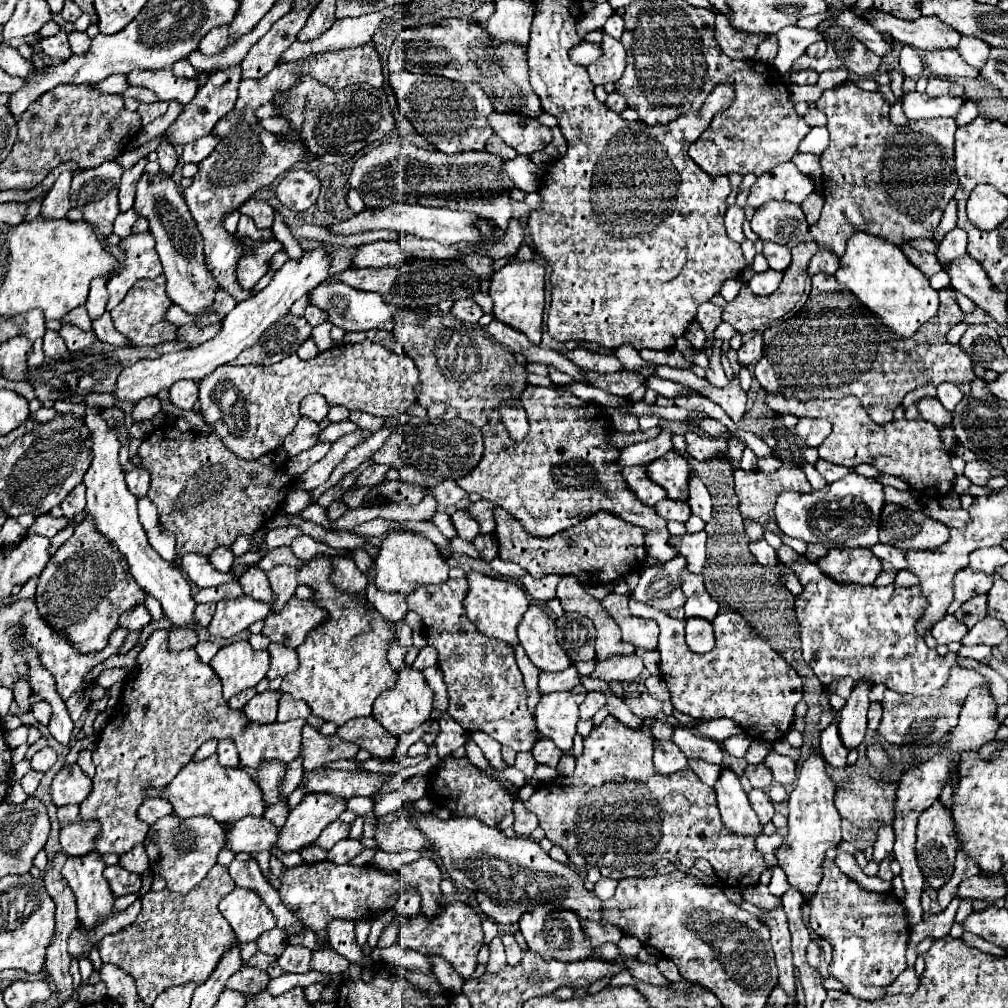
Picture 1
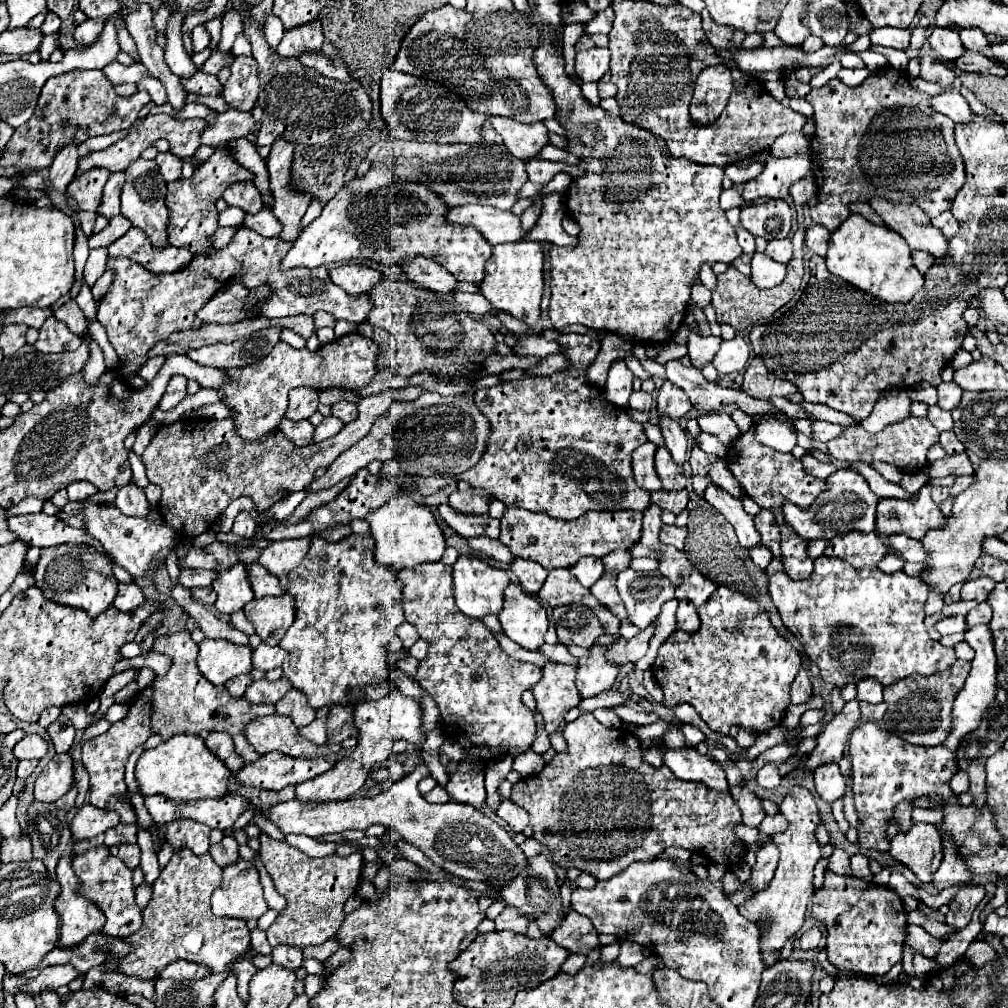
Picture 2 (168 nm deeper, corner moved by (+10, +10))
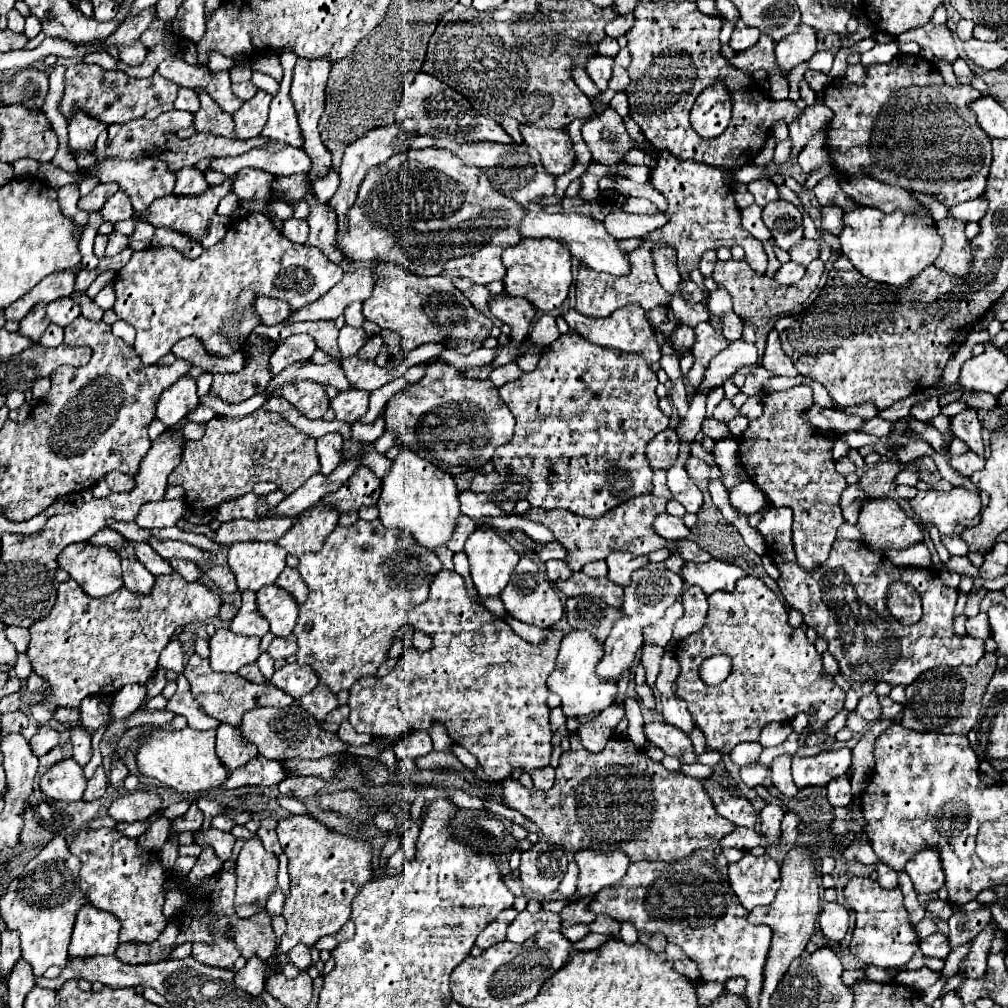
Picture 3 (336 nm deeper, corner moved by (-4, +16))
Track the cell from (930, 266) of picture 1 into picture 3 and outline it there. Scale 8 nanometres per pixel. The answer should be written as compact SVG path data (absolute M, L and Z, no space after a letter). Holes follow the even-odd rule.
M944 218L936 222L936 230L942 236L944 244L934 266L952 276L964 276L972 260L970 242L964 236L964 226L966 222L954 220L954 218Z

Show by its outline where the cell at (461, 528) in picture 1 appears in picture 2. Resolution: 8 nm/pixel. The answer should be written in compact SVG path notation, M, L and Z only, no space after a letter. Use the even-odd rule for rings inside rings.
M468 490L468 492L452 492L450 494L450 506L458 512L468 512L468 514L486 514L490 502L494 500L494 496L488 496L476 492L476 490Z

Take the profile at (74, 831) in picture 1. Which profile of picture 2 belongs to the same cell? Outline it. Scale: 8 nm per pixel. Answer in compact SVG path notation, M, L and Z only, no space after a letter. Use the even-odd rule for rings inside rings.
M84 804L70 824L74 840L90 840L120 824L120 814L116 810L102 810L94 804Z

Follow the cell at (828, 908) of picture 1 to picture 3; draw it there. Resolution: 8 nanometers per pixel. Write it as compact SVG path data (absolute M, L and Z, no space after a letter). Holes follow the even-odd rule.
M862 876L850 878L842 890L844 904L856 912L856 926L850 940L850 954L860 958L864 964L874 964L880 968L898 968L904 966L918 950L918 936L914 926L908 920L904 908L904 898L900 888L884 890L878 882Z

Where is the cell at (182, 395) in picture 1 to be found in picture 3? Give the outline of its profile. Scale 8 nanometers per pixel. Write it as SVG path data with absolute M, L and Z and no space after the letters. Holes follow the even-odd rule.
M182 376L176 384L162 392L156 404L156 418L166 426L176 426L198 404L196 380L192 376Z

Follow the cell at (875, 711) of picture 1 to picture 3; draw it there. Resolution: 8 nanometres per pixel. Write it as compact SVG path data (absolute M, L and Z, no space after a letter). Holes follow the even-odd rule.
M878 696L878 700L880 700L880 706L882 706L882 716L888 718L888 720L894 720L902 712L902 708L904 708L902 704L890 700L888 696Z

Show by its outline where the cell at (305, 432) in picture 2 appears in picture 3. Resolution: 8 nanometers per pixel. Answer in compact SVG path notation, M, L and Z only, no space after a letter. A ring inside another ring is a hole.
M338 432L320 436L316 440L316 448L318 448L318 454L320 454L320 466L322 466L320 472L322 474L330 474L340 464L342 444L344 444L344 438Z

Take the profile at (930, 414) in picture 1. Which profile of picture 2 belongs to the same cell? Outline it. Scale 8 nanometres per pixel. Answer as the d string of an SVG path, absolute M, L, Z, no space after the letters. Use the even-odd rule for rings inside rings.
M930 406L930 414L928 414L928 420L940 430L940 432L946 432L946 430L952 430L954 428L954 420L952 420L952 414L938 408L938 406Z

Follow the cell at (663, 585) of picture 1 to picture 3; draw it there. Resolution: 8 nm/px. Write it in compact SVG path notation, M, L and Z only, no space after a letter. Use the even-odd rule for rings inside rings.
M650 562L650 564L646 564L644 568L640 568L632 574L632 582L624 590L626 592L624 592L622 612L626 614L626 618L622 622L614 624L610 636L604 642L604 656L596 664L598 678L602 678L602 680L618 682L624 672L632 670L634 660L636 660L636 652L642 648L642 628L646 624L658 622L664 616L666 606L670 606L672 602L676 602L682 596L684 582L676 572L664 568L662 562L656 562L656 564Z

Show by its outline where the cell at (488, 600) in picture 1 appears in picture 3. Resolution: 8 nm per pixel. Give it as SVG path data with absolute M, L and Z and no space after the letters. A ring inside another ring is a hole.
M474 530L464 546L478 596L496 598L506 588L520 554L494 530Z

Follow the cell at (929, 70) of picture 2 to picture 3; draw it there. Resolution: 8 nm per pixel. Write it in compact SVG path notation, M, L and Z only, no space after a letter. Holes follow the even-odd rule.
M926 24L921 28L904 32L894 39L899 48L910 41L918 42L922 48L932 48L934 56L946 60L948 64L952 64L958 58L958 50L954 46L952 34L950 34L946 24L942 24L942 26Z

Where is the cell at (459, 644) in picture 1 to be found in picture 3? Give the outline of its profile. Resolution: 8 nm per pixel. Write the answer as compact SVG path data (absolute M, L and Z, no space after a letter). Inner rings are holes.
M442 570L434 576L430 584L428 600L408 612L408 622L414 630L426 632L434 638L434 646L428 652L404 652L388 676L364 676L350 688L350 724L356 732L366 732L372 736L402 736L408 730L430 732L434 720L448 728L448 736L464 746L476 756L480 770L490 782L500 782L520 768L532 772L536 768L548 766L552 752L552 730L550 730L550 708L546 706L548 688L546 678L556 666L558 646L562 634L554 632L554 638L544 646L532 646L522 640L514 630L496 618L486 608L472 604L464 578L454 570Z

